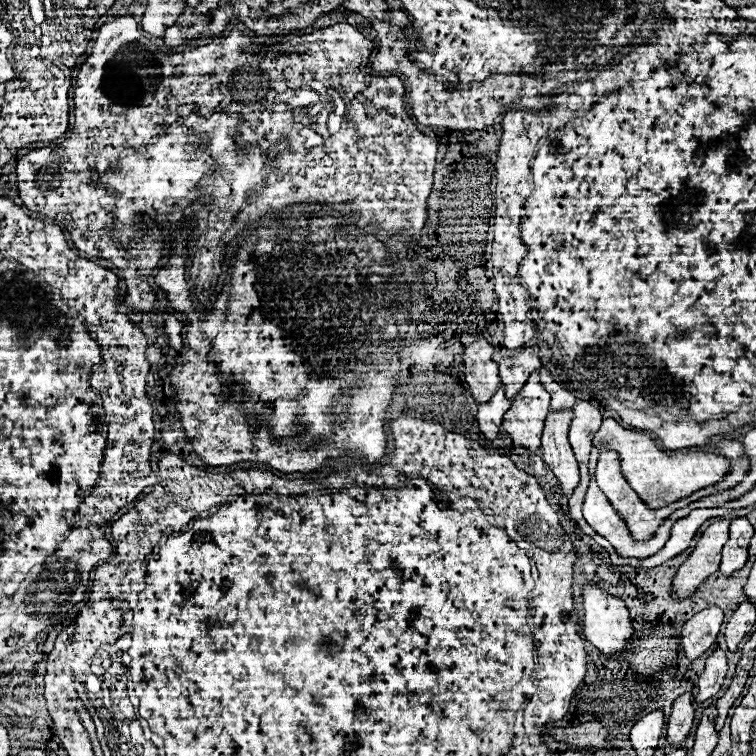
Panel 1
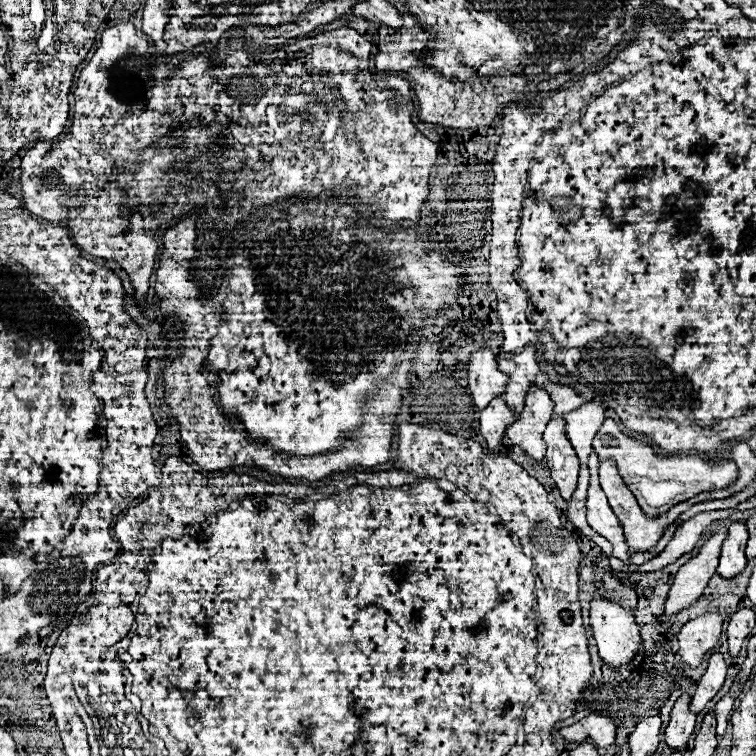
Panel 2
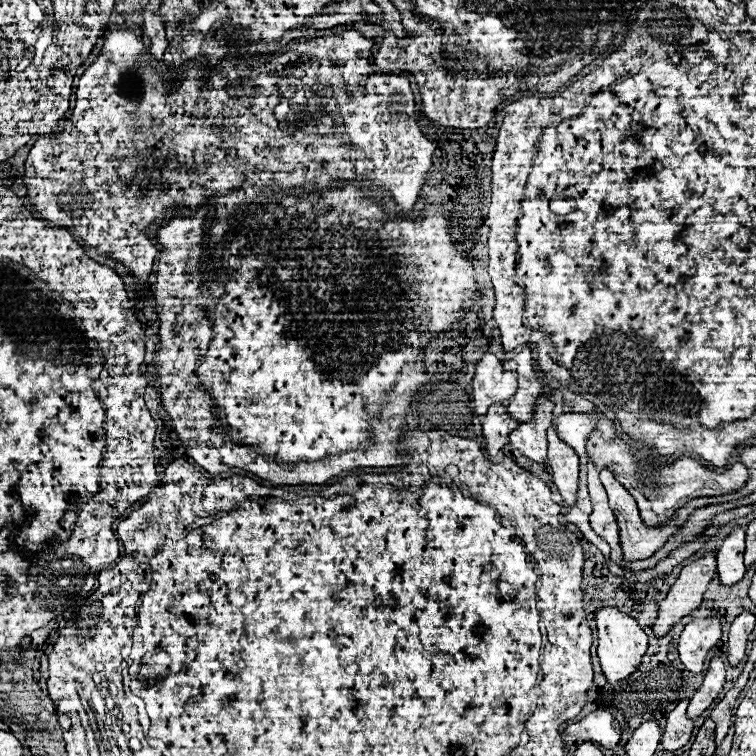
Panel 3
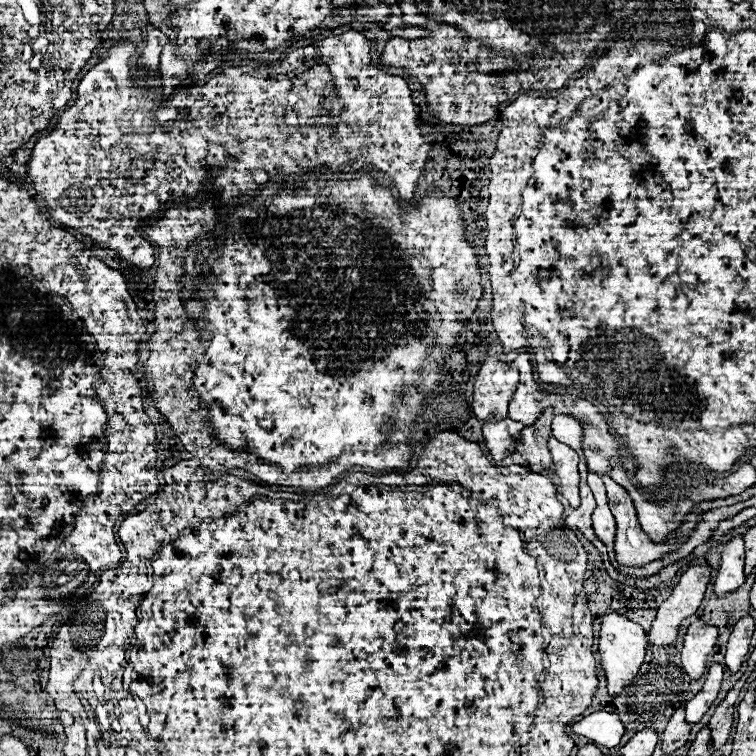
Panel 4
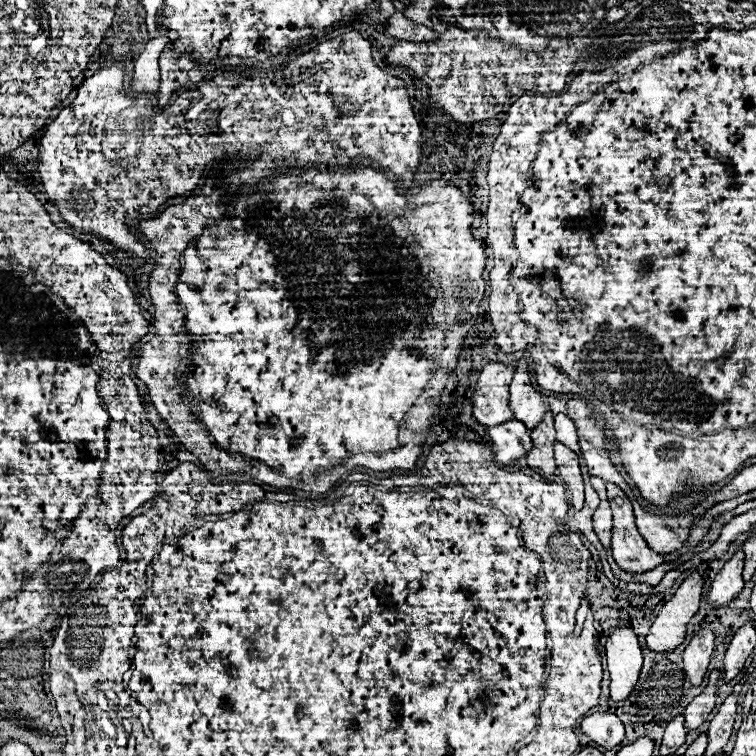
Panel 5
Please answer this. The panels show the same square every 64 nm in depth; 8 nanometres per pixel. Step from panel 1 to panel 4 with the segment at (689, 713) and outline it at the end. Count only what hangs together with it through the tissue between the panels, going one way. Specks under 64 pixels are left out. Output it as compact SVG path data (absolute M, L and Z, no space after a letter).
M684 706L676 708L672 718L666 724L666 730L662 732L662 750L666 754L682 748L688 742L690 736L690 724L684 720Z

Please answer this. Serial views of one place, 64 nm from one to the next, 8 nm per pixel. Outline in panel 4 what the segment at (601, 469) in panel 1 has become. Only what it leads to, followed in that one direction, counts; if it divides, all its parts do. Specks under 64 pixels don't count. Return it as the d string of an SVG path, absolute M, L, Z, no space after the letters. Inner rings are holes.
M602 476L602 480L604 480L606 492L608 492L610 510L612 510L614 518L616 518L616 544L614 544L614 548L616 548L616 560L618 560L618 564L624 564L624 566L644 566L644 564L648 564L648 562L654 562L654 560L662 558L664 554L668 554L670 550L674 550L674 548L672 548L674 544L678 544L682 538L686 538L686 534L694 528L698 516L700 516L702 512L706 512L706 502L694 504L692 510L686 514L684 522L672 532L670 538L666 538L664 542L654 542L654 540L650 540L650 536L642 530L642 526L638 524L636 510L634 510L634 504L632 504L630 494L628 494L622 486L618 486L610 476ZM676 540L678 540L678 542L676 542Z

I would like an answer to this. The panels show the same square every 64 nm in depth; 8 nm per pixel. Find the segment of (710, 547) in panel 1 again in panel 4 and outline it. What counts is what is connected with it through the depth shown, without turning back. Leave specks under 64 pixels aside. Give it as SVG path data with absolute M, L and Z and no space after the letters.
M710 564L690 566L686 572L682 572L680 582L674 586L672 594L658 608L658 616L648 632L650 644L668 646L676 640L682 620L686 620L698 610L706 586L710 582L710 574L712 574Z

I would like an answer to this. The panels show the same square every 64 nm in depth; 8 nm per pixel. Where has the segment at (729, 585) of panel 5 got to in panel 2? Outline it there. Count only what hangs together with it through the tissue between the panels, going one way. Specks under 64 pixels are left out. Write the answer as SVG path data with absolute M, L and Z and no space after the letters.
M732 522L728 528L728 538L724 540L722 554L720 554L720 564L718 564L718 574L722 578L734 578L746 568L746 548L748 542L748 528L744 522Z

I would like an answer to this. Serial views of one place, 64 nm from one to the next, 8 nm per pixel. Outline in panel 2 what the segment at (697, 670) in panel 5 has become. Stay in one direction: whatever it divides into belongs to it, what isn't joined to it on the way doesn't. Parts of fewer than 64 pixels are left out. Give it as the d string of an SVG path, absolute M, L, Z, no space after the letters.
M706 612L686 622L678 634L682 660L692 668L696 668L702 662L704 654L718 644L720 630L722 630L722 616L718 612Z

